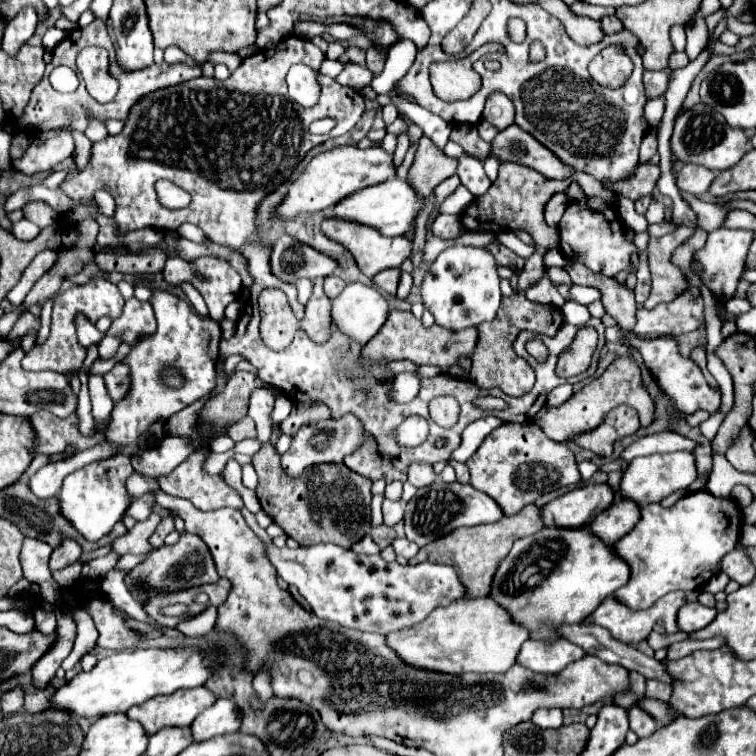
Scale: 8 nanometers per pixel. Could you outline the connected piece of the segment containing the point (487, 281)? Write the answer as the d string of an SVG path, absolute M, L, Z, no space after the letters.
M454 244L438 254L424 274L422 286L422 304L432 312L436 324L448 330L462 330L468 326L480 326L482 322L494 320L496 310L502 300L498 264L490 250Z

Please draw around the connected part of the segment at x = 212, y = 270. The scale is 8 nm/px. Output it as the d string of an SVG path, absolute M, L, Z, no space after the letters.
M202 256L202 258L190 260L188 264L166 264L164 270L162 270L162 276L174 288L180 288L184 282L190 282L204 296L208 310L210 310L210 316L214 320L220 320L224 316L224 308L232 300L236 300L240 290L242 290L242 280L240 280L238 272L226 260L212 258L212 256Z

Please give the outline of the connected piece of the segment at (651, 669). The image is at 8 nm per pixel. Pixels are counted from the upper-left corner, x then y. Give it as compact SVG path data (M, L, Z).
M572 624L566 628L560 628L560 632L562 632L562 638L578 644L580 648L586 650L586 654L594 654L604 662L620 664L628 670L638 670L646 678L666 682L670 686L676 682L676 678L672 674L668 674L664 662L660 662L656 658L648 658L634 646L614 640L608 630L604 630L596 624L590 624L590 626L588 624Z

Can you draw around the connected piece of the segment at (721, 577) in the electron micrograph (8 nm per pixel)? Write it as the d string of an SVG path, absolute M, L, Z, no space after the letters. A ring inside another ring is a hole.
M720 572L720 574L716 574L706 586L704 586L704 590L706 592L712 592L712 594L716 594L716 592L720 592L720 590L724 590L724 586L730 582L730 578L724 574L724 572Z

